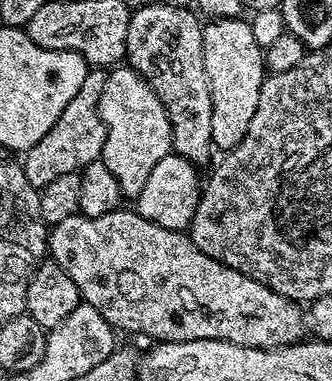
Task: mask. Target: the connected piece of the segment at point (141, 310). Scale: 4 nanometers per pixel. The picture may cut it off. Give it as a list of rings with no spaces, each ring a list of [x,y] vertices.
[[[120,207],[113,210],[109,215],[101,215],[100,217],[76,215],[69,219],[61,219],[61,223],[50,226],[47,248],[50,260],[58,263],[61,271],[65,271],[65,275],[69,275],[69,279],[73,279],[73,283],[77,283],[80,298],[86,304],[97,307],[97,311],[101,311],[101,315],[105,315],[105,319],[116,330],[122,331],[124,329],[127,333],[144,333],[145,336],[152,337],[150,340],[155,343],[160,341],[217,339],[218,341],[237,343],[241,347],[257,347],[258,349],[280,349],[282,345],[293,345],[304,340],[305,313],[296,302],[290,301],[287,297],[282,297],[281,294],[273,292],[272,289],[261,283],[257,283],[257,279],[249,279],[241,271],[229,267],[209,255],[205,255],[205,251],[198,249],[186,232],[157,227],[157,223],[149,223],[149,219],[145,219],[135,212],[134,208]]]

